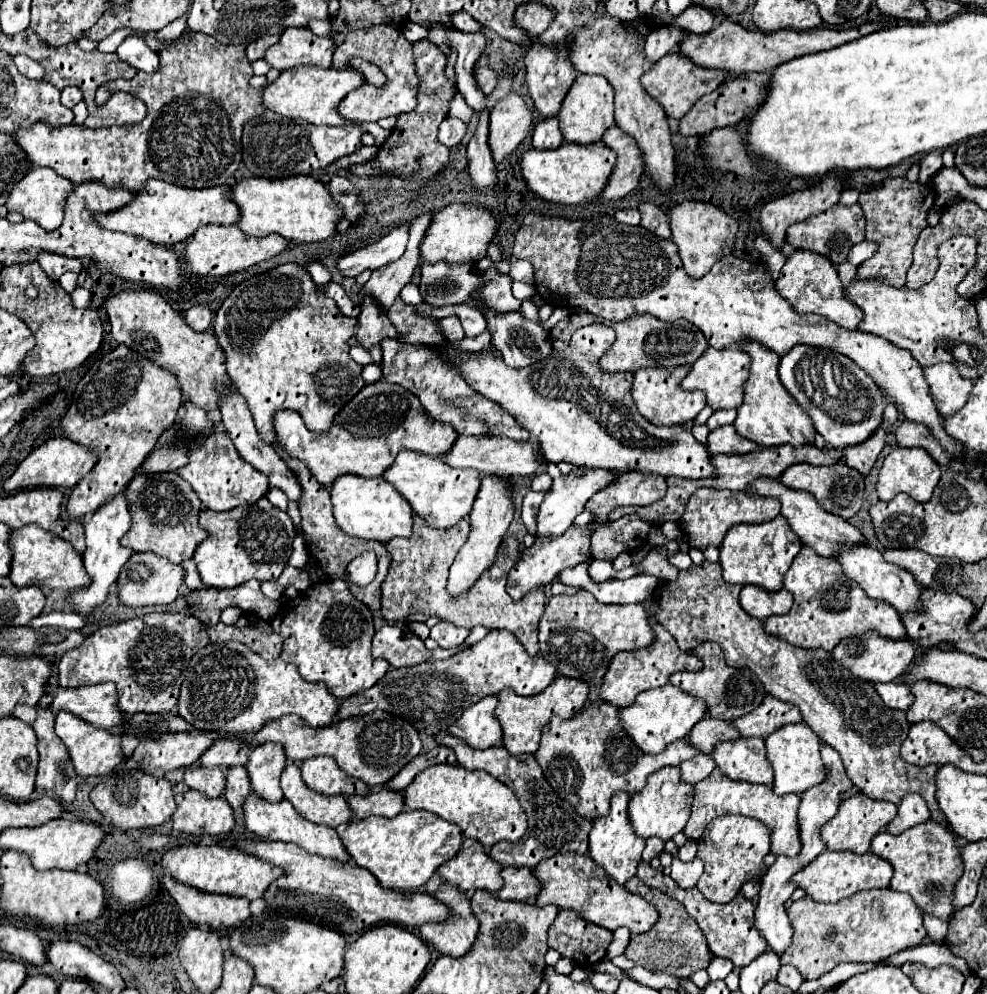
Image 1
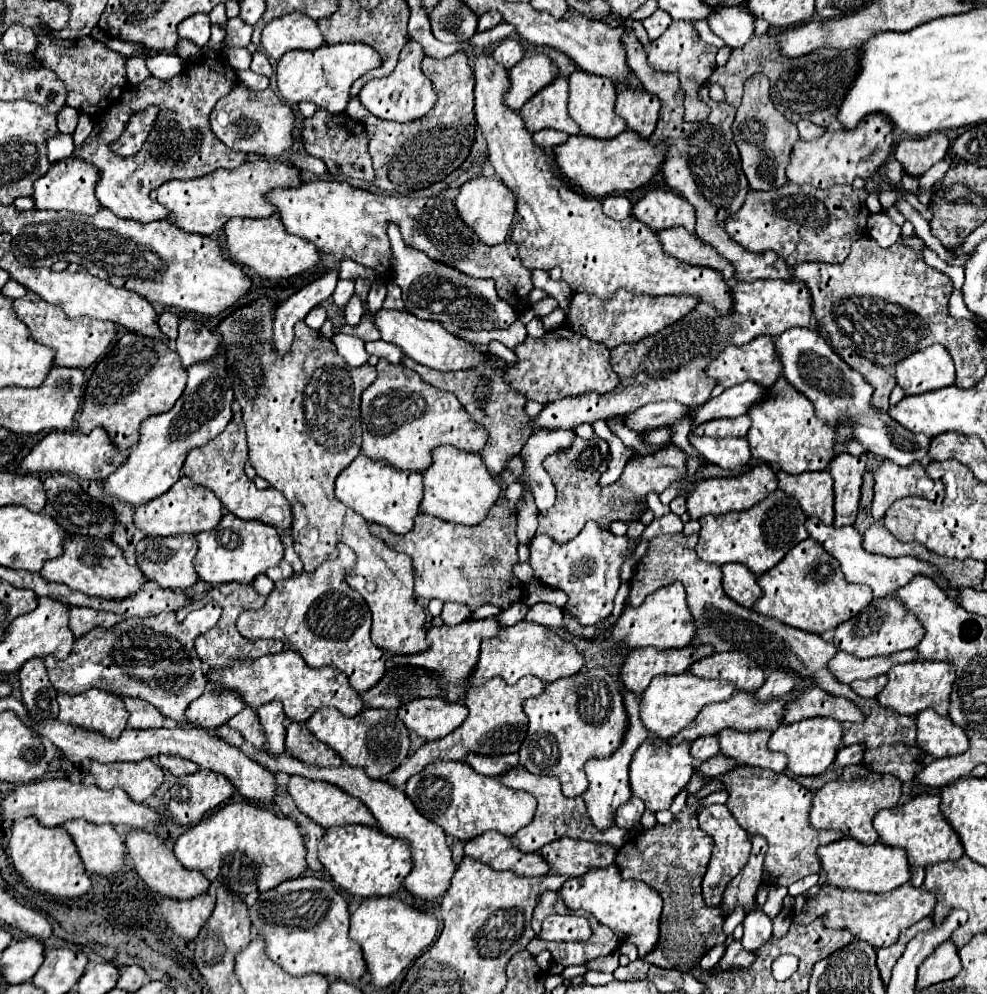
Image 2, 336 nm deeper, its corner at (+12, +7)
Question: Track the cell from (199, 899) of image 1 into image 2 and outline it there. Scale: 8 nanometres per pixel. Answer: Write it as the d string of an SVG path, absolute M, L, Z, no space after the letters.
M129 830L125 834L125 844L127 844L127 852L133 858L135 870L141 876L141 880L151 890L159 892L161 896L169 896L175 900L187 900L187 898L195 898L207 892L209 880L201 872L187 870L185 866L181 866L181 862L177 862L173 854L173 844L165 844L165 840L161 840L157 834L145 832L145 830Z

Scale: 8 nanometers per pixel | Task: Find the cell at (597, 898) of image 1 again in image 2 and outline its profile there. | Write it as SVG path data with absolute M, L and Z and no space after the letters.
M613 864L609 868L589 870L581 878L569 878L559 890L563 902L571 910L585 910L593 914L601 924L609 926L621 940L633 942L639 948L639 958L653 952L659 938L659 918L663 910L663 900L641 880L623 880L619 868Z

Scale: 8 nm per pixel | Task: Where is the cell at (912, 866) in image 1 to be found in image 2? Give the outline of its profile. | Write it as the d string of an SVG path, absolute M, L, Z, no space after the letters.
M939 792L917 794L891 810L881 810L873 820L873 826L883 844L903 846L907 850L911 866L929 866L945 860L957 860L963 856L963 844L957 832L951 830L951 824L945 820L939 804L941 804Z

